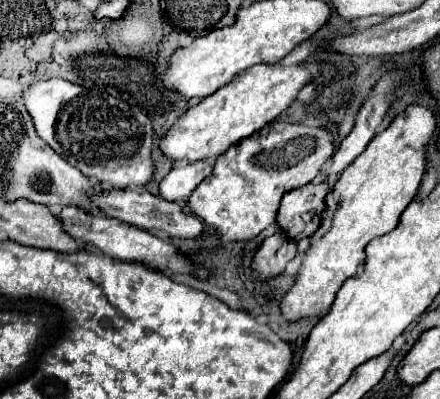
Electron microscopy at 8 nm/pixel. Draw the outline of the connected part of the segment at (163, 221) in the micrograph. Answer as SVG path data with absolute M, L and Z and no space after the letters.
M112 188L102 194L90 194L90 200L106 216L118 218L118 220L138 226L142 230L158 230L158 232L168 234L170 238L198 238L202 234L202 224L192 214L186 214L180 204L162 200L160 196L152 196L146 190L130 190L130 188L114 190Z

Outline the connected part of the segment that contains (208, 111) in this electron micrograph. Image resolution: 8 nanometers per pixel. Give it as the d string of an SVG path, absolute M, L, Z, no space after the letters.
M300 64L252 66L246 72L240 72L232 82L224 84L214 94L204 98L200 104L188 108L162 136L158 146L162 154L172 162L198 162L206 158L214 160L216 156L224 154L234 142L252 136L252 132L258 132L274 118L278 118L296 100L300 88L310 80L310 70Z

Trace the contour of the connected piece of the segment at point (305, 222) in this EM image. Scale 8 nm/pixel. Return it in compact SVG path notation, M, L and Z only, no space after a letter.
M306 184L304 188L284 194L276 214L278 230L294 242L312 236L320 224L318 214L324 210L328 190L332 190L332 184Z

